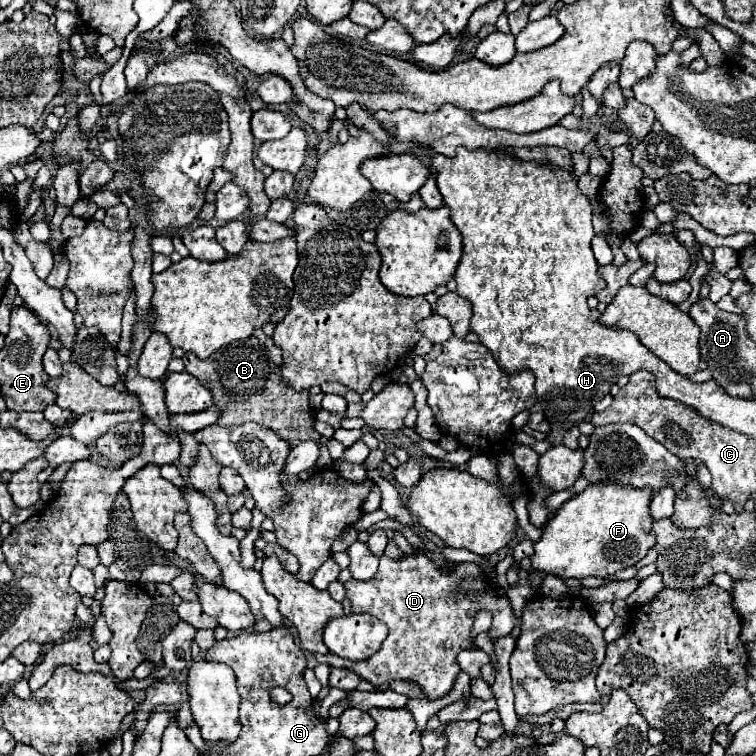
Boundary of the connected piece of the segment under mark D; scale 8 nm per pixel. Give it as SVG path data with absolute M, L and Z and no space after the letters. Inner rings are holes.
M424 552L404 554L398 560L382 554L380 568L374 578L366 582L348 580L344 586L352 612L366 612L382 620L388 626L388 638L374 656L362 662L346 660L332 652L326 656L318 654L316 660L354 670L360 678L374 686L382 686L392 680L414 680L422 686L430 700L442 698L454 686L454 680L460 674L460 666L456 662L458 652L472 646L478 648L472 624L480 610L488 610L492 614L492 628L488 630L488 638L492 642L508 636L516 624L508 596L498 596L496 586L474 562L446 562L446 568L440 568Z

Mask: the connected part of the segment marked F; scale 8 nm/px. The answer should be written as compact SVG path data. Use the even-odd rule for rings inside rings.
M590 484L584 492L572 496L546 520L540 530L540 540L534 542L532 568L542 574L568 578L612 576L624 568L634 566L654 546L652 522L648 504L650 490L618 486L618 484Z

